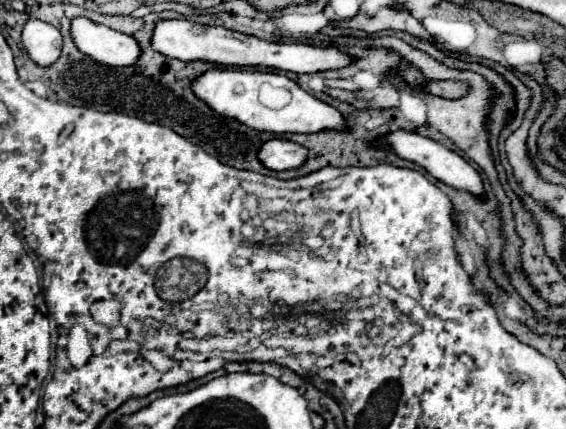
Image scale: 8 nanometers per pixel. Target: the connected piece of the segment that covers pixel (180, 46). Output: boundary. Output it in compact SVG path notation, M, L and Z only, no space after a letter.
M158 20L154 26L154 34L150 38L150 46L160 54L168 58L178 58L178 60L204 60L220 66L268 66L268 68L288 70L298 74L338 70L352 62L348 54L340 52L334 46L320 48L320 46L302 44L302 42L292 42L292 44L268 42L256 36L240 34L220 26L206 26L190 20Z

